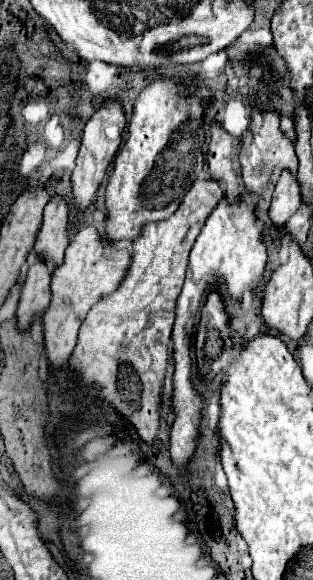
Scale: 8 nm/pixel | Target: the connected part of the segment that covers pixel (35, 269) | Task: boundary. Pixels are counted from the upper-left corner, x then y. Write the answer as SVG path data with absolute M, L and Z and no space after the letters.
M35 258L35 262L27 270L27 278L21 290L21 300L17 310L19 328L29 328L33 318L49 306L49 300L51 300L49 282L51 282L51 270L47 262L43 262L41 258Z

